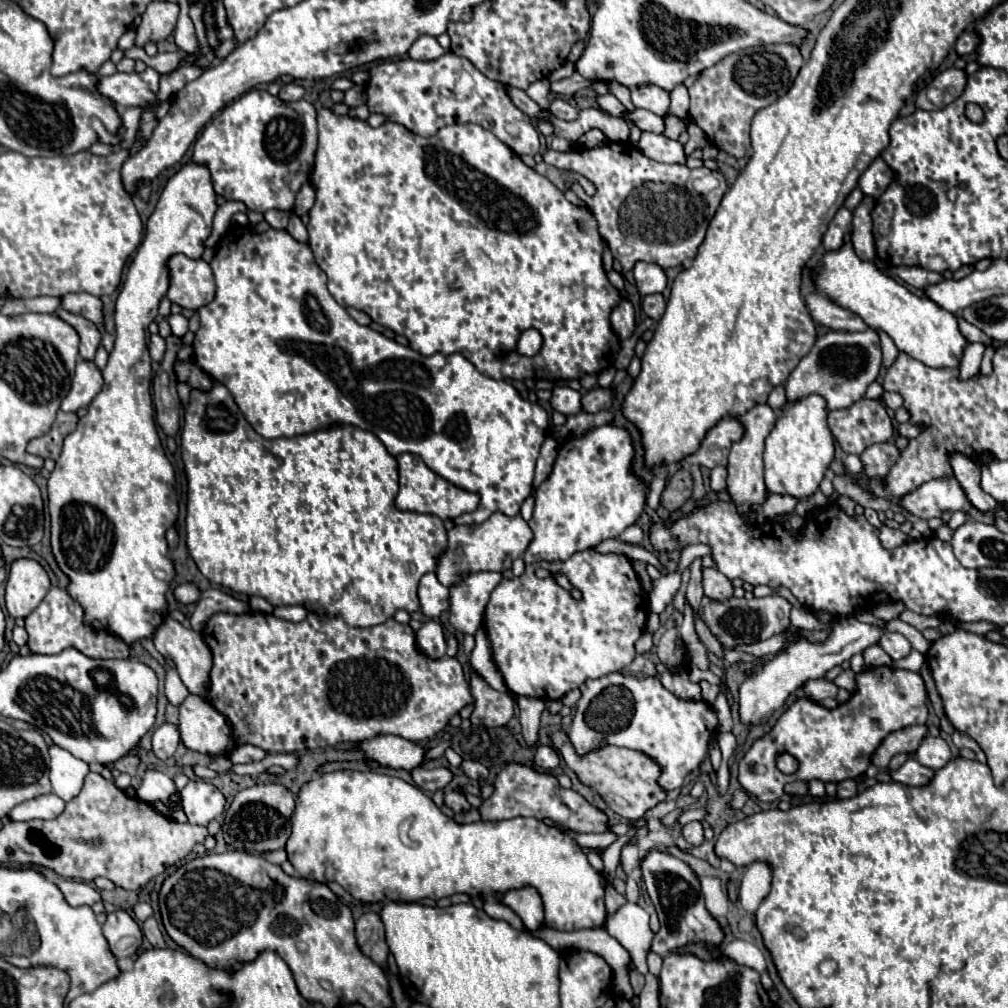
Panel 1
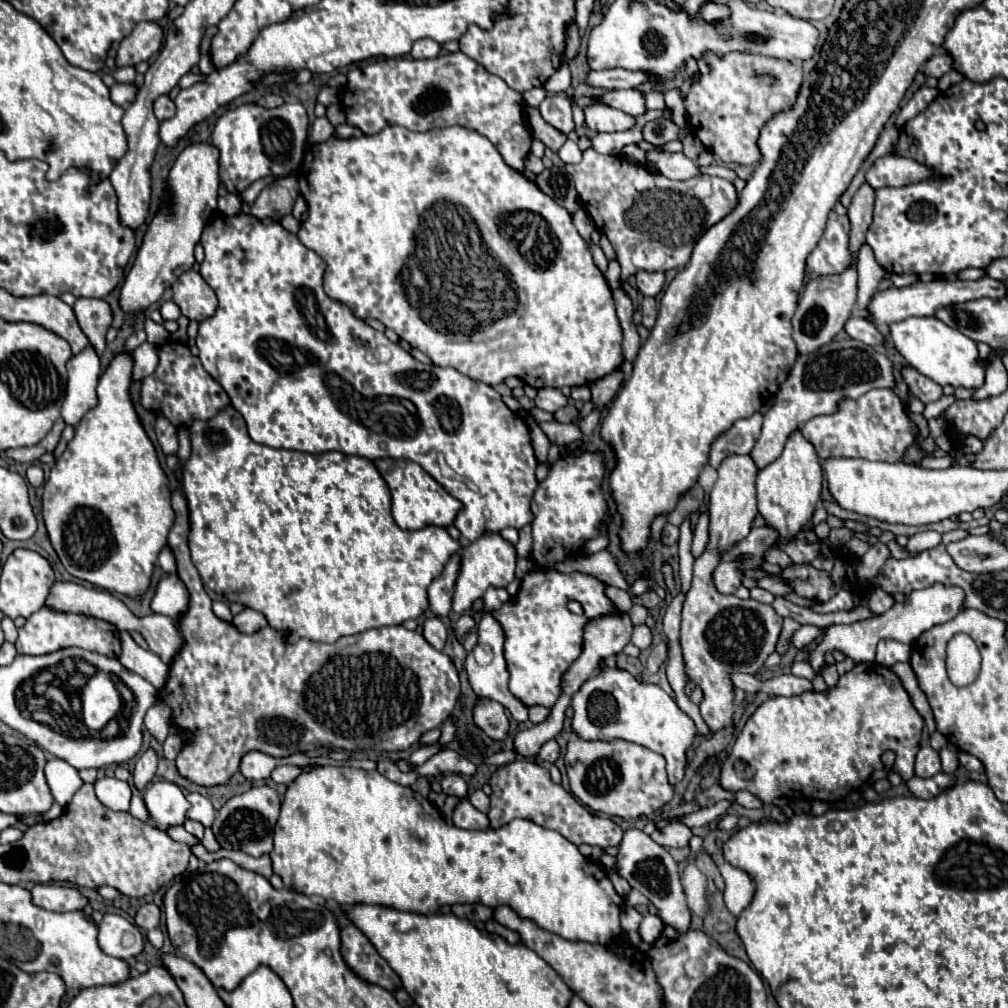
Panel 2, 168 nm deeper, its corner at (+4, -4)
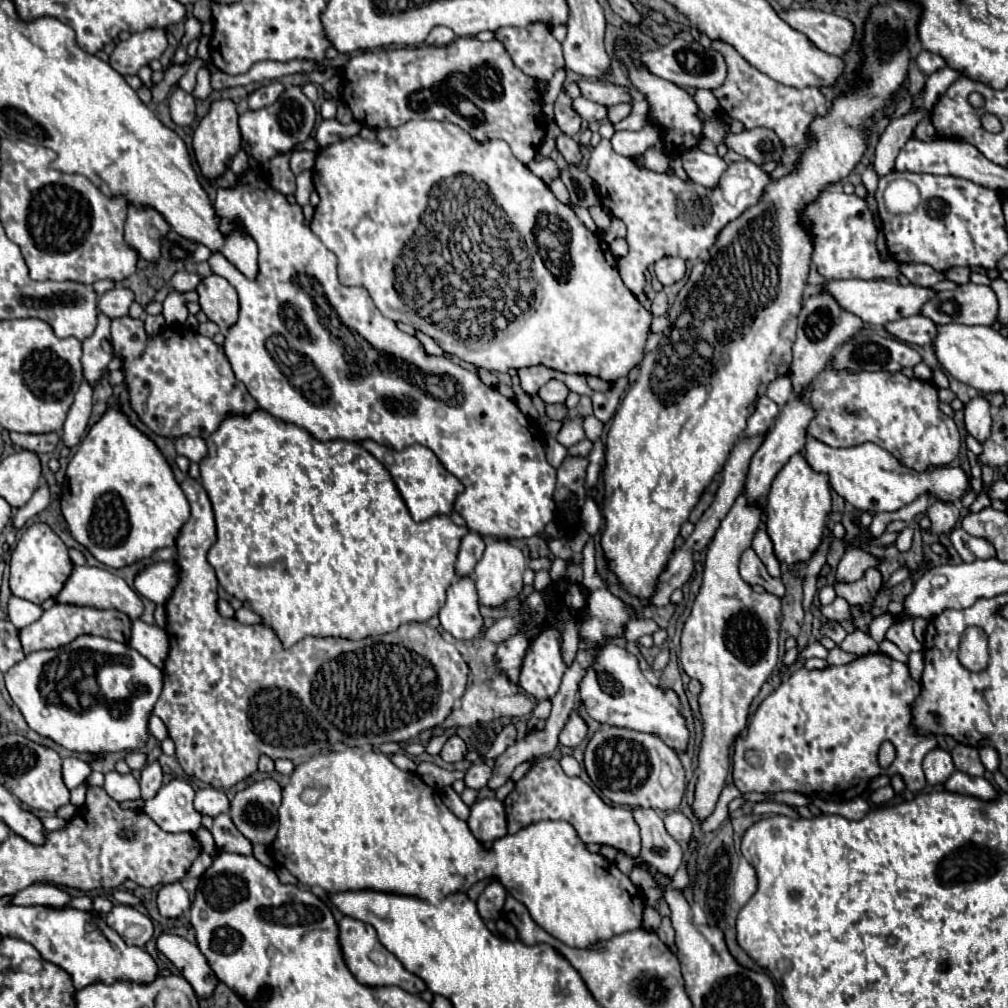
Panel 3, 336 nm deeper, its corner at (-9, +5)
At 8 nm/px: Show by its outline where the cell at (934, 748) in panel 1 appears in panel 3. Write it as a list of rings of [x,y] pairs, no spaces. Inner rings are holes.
[[[936,747],[932,749],[926,757],[924,757],[924,773],[926,773],[926,781],[930,785],[938,785],[938,783],[944,783],[952,773],[954,773],[954,763],[952,763],[952,757],[948,751]]]

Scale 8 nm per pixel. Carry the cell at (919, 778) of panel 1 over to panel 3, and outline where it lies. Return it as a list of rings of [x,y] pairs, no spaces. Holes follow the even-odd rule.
[[[954,771],[952,777],[946,779],[944,789],[962,793],[962,795],[972,795],[978,799],[994,799],[996,797],[996,789],[992,787],[992,783],[988,783],[984,777],[974,777],[974,775],[962,773],[962,771]]]

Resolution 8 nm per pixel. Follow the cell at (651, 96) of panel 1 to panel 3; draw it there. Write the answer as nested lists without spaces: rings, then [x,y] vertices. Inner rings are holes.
[[[582,79],[582,81],[578,81],[578,85],[582,91],[582,97],[586,97],[590,101],[596,101],[596,103],[602,103],[608,107],[618,105],[618,103],[632,103],[630,89],[616,85],[616,83],[610,83],[610,81]]]

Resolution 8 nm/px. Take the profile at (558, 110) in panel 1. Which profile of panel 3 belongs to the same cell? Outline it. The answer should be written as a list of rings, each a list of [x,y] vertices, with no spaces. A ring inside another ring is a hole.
[[[562,89],[556,103],[554,103],[554,119],[558,127],[568,133],[570,137],[576,137],[580,133],[582,119],[578,119],[578,113],[572,107],[572,97]]]

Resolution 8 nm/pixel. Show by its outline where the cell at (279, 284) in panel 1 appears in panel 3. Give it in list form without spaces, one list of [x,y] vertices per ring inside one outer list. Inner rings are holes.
[[[246,171],[238,185],[234,189],[218,189],[218,197],[214,201],[214,209],[216,209],[216,217],[220,219],[220,231],[222,235],[230,235],[236,227],[240,227],[242,231],[246,231],[246,235],[250,235],[256,245],[258,245],[258,275],[256,279],[246,279],[246,275],[242,275],[220,251],[214,251],[208,259],[208,265],[210,265],[210,271],[224,277],[238,293],[240,297],[240,313],[238,313],[238,321],[226,331],[224,335],[224,353],[232,365],[232,371],[236,375],[238,381],[242,381],[248,389],[248,393],[256,399],[258,407],[270,415],[274,415],[276,419],[284,421],[284,423],[292,423],[296,427],[302,427],[306,429],[314,439],[318,441],[332,441],[332,439],[342,439],[342,441],[366,441],[366,439],[372,439],[380,445],[384,445],[386,449],[392,449],[392,451],[402,451],[404,447],[410,447],[414,443],[418,445],[424,445],[428,447],[436,457],[438,461],[442,463],[442,467],[446,467],[454,477],[458,477],[466,487],[464,491],[458,495],[456,499],[456,511],[464,517],[466,525],[470,527],[470,531],[474,533],[480,533],[480,535],[488,535],[492,539],[526,539],[526,537],[532,537],[532,535],[538,535],[544,531],[544,527],[554,521],[556,517],[556,505],[552,501],[552,493],[554,493],[554,487],[556,487],[556,469],[552,465],[548,465],[546,461],[546,453],[544,453],[544,441],[542,441],[542,431],[536,429],[536,425],[518,409],[518,405],[504,397],[496,387],[488,387],[480,381],[480,377],[474,373],[474,371],[468,371],[464,369],[462,365],[446,359],[446,357],[436,357],[436,355],[428,355],[422,347],[422,343],[408,335],[408,333],[402,333],[396,323],[388,317],[384,317],[378,307],[374,305],[372,297],[368,295],[368,291],[364,287],[344,287],[340,281],[338,281],[338,275],[336,275],[336,255],[332,251],[328,251],[324,247],[324,243],[312,233],[310,225],[306,223],[304,215],[302,215],[302,207],[300,205],[290,205],[286,201],[286,197],[278,191],[274,191],[270,187],[270,183],[266,179],[260,179],[262,175],[256,175],[254,171]],[[354,333],[358,335],[358,339],[366,341],[374,351],[378,351],[380,357],[390,357],[394,361],[394,367],[390,371],[384,371],[384,369],[376,369],[376,371],[370,371],[370,367],[366,367],[366,361],[364,361],[364,355],[366,353],[358,353],[358,349],[354,349],[350,345],[350,337],[354,337]],[[418,377],[418,379],[414,379]],[[430,377],[432,377],[432,383],[430,383]],[[370,413],[376,413],[378,419],[372,421],[370,419]]]

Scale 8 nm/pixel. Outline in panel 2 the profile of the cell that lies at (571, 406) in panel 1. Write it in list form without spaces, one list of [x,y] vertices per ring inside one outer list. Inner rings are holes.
[[[541,388],[535,396],[535,406],[545,412],[555,412],[557,408],[563,408],[567,404],[567,398],[557,388]]]

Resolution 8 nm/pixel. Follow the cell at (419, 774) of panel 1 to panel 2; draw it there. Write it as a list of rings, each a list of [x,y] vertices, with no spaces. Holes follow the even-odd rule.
[[[449,774],[449,776],[443,776],[443,792],[449,794],[449,796],[465,798],[467,792],[469,792],[469,786],[467,786],[467,782],[465,782],[463,776]]]

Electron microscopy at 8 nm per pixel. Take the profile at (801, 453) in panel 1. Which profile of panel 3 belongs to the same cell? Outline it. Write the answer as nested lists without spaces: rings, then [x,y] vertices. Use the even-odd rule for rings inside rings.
[[[796,453],[794,457],[790,457],[790,461],[778,471],[778,475],[774,477],[772,481],[772,487],[770,487],[770,493],[768,493],[768,499],[766,499],[766,531],[774,543],[774,553],[778,557],[778,561],[786,561],[788,565],[794,565],[798,561],[808,561],[812,557],[812,553],[816,551],[816,547],[820,545],[822,541],[822,535],[824,535],[824,521],[826,521],[826,515],[830,511],[830,479],[826,473],[818,473],[814,471],[808,463],[806,463],[806,457],[804,453]]]

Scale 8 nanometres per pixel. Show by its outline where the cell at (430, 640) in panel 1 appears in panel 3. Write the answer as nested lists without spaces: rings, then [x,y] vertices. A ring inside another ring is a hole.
[[[470,577],[458,579],[446,591],[446,605],[438,613],[440,625],[454,639],[472,639],[482,631],[482,615],[478,611],[478,599],[474,581]]]

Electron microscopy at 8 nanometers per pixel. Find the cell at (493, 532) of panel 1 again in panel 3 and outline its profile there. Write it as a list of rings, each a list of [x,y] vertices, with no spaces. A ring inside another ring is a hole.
[[[488,541],[486,551],[482,559],[478,561],[474,575],[472,575],[480,603],[486,607],[498,607],[506,599],[516,597],[522,591],[524,569],[526,569],[526,557],[516,545],[512,545],[510,541]]]

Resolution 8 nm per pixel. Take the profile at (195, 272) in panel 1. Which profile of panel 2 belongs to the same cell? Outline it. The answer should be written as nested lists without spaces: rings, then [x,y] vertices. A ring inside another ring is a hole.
[[[183,272],[173,284],[173,302],[181,308],[181,314],[189,320],[207,320],[217,310],[217,296],[199,272]]]

